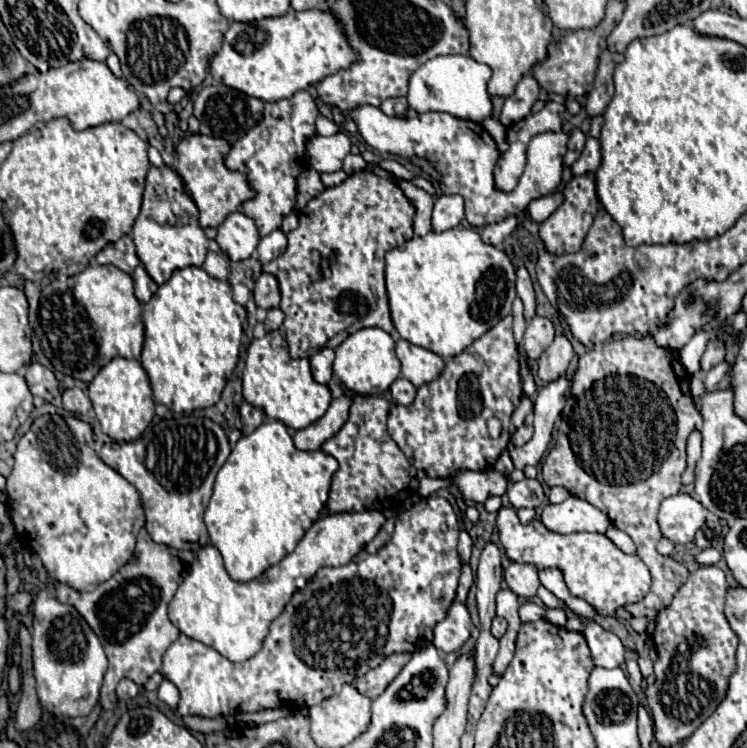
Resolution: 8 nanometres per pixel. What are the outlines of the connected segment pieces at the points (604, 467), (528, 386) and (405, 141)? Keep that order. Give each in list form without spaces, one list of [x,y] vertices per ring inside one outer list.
[[[651,336],[609,340],[599,348],[593,348],[579,356],[579,364],[571,380],[571,396],[561,412],[563,422],[559,426],[559,434],[565,434],[569,438],[569,444],[577,456],[577,464],[581,464],[587,474],[593,474],[593,500],[589,500],[589,504],[605,512],[611,518],[613,526],[631,536],[631,540],[637,544],[637,556],[651,570],[653,582],[647,596],[637,604],[625,606],[625,610],[633,616],[647,616],[651,620],[649,634],[653,634],[655,630],[653,618],[657,616],[657,612],[671,602],[677,588],[689,576],[689,570],[681,562],[675,562],[669,556],[661,556],[655,550],[661,538],[657,510],[667,496],[679,492],[681,474],[687,466],[687,436],[695,428],[701,428],[701,414],[693,404],[689,380],[683,372],[685,370],[679,364],[677,356],[671,350],[657,346]]]
[[[520,358],[520,366],[523,366],[523,368],[521,368],[521,372],[525,374],[525,386],[523,386],[523,392],[525,392],[525,396],[529,398],[531,394],[535,394],[535,390],[537,390],[537,388],[535,388],[533,376],[529,374],[529,370],[527,370],[527,363],[525,362],[525,360],[523,360],[523,358]]]
[[[361,106],[347,112],[359,126],[361,136],[379,152],[389,152],[403,158],[427,158],[433,162],[439,182],[449,194],[461,194],[465,198],[465,218],[471,226],[487,226],[501,222],[507,216],[519,216],[525,212],[531,200],[555,192],[561,182],[563,156],[567,152],[565,132],[545,132],[531,140],[527,152],[527,166],[519,184],[511,192],[501,192],[494,184],[493,170],[501,156],[489,132],[471,120],[457,120],[445,112],[425,112],[415,118],[385,116],[375,106]]]

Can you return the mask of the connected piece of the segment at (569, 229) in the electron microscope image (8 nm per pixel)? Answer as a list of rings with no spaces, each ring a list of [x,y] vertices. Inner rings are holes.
[[[581,174],[581,176],[573,176],[567,184],[565,184],[565,200],[563,204],[545,220],[539,224],[539,238],[543,240],[547,252],[553,252],[555,256],[559,254],[573,254],[579,252],[583,246],[583,240],[593,224],[593,218],[599,210],[599,200],[597,200],[597,190],[595,190],[595,180],[593,174]]]

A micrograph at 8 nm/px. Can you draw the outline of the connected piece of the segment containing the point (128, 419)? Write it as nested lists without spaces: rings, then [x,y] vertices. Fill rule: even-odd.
[[[121,356],[113,358],[93,378],[87,394],[89,400],[93,402],[93,410],[101,424],[101,430],[117,442],[137,440],[143,434],[143,430],[149,426],[151,418],[155,416],[155,402],[153,402],[149,378],[139,360],[127,360]]]

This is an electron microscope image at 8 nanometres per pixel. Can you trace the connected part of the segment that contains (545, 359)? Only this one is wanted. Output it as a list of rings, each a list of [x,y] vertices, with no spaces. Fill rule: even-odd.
[[[555,336],[553,344],[543,352],[543,356],[537,360],[539,362],[539,378],[543,382],[553,382],[559,376],[565,374],[571,358],[573,358],[573,348],[565,336]]]

